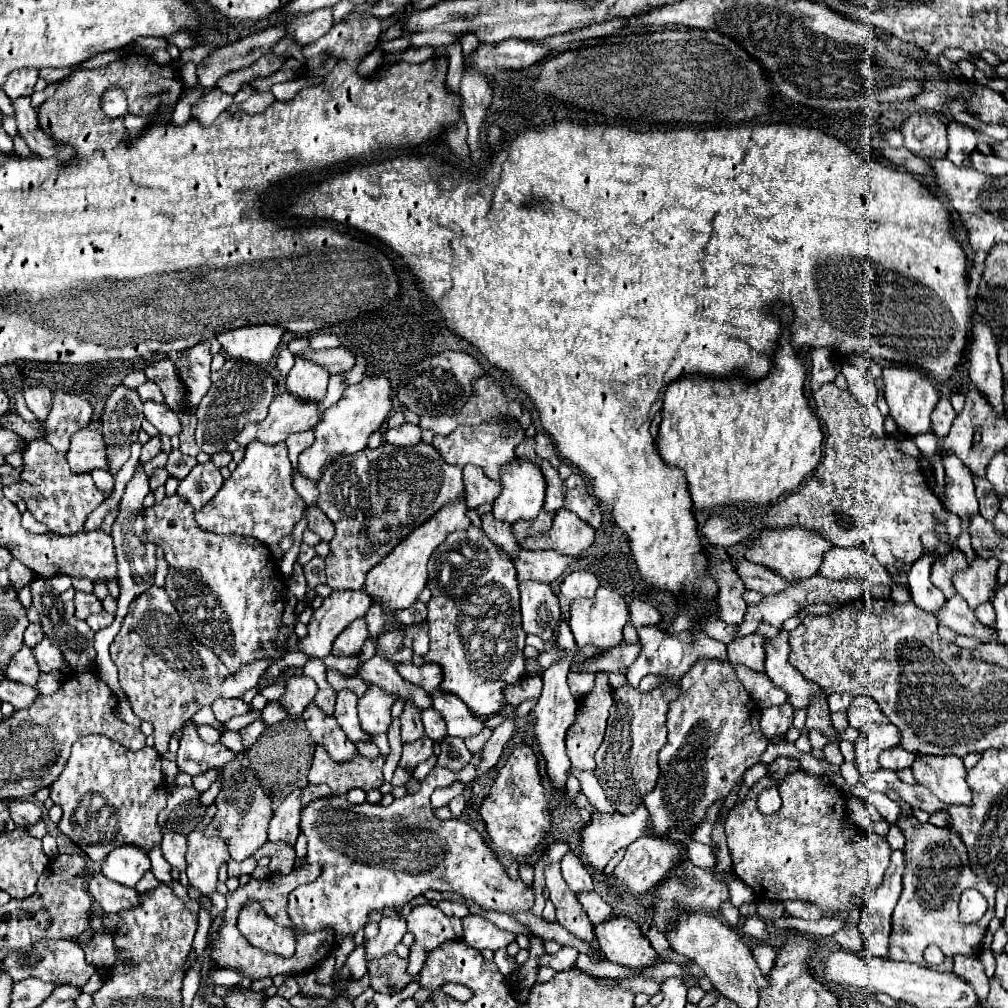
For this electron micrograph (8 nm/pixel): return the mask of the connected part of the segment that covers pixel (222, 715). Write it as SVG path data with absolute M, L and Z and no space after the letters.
M217 699L211 705L211 709L215 713L215 719L219 723L225 723L225 721L229 721L235 715L247 713L249 711L249 703L245 703L243 699Z

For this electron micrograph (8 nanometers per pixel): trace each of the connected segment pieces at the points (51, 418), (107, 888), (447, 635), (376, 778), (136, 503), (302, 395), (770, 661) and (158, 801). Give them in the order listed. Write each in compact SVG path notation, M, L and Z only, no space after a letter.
M55 389L51 411L45 419L47 425L45 441L49 441L57 451L65 453L65 449L69 449L69 437L85 429L85 425L91 421L91 415L93 407L89 405L87 399Z
M93 871L87 877L89 895L101 905L105 913L119 913L137 905L139 893L131 887L109 881L101 871Z
M469 525L465 531L451 533L447 541L433 553L429 561L427 587L431 589L431 601L427 603L429 651L423 659L441 665L443 681L439 689L457 695L477 717L487 717L501 711L507 705L503 693L505 687L517 685L525 675L525 631L521 629L515 565L499 553L497 545L481 527Z
M317 745L313 765L309 771L309 783L311 785L325 783L333 789L335 795L345 795L355 787L363 791L379 789L383 783L383 773L381 773L383 763L385 763L383 755L375 759L355 755L349 761L337 763L329 757L329 753L325 753L321 745Z
M143 463L135 469L133 479L125 485L125 493L119 501L119 511L111 529L111 537L115 541L115 553L117 553L117 565L119 565L119 581L121 581L121 597L119 597L119 609L117 609L117 617L115 621L121 623L123 617L129 611L129 601L133 601L135 597L139 597L141 593L145 593L145 589L149 589L149 583L153 583L155 579L155 545L147 539L145 533L145 519L143 519L143 499L149 495L151 487L149 487L149 477L143 469Z
M295 359L293 369L287 375L285 389L299 401L321 401L327 393L329 373L311 361Z
M781 631L777 637L765 643L765 673L777 687L789 693L789 703L795 709L805 707L811 695L823 695L819 685L805 681L801 673L789 663L787 631Z
M101 735L79 739L71 749L71 759L65 765L63 773L51 785L51 799L63 809L59 831L67 835L95 863L103 861L117 845L135 845L145 853L151 853L155 845L161 845L163 833L157 827L157 815L167 805L167 791L163 785L161 755L153 747L129 751L121 747L121 743Z

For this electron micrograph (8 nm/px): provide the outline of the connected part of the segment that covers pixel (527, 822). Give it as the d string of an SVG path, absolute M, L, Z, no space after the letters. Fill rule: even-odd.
M523 745L511 753L495 779L491 797L481 805L479 813L487 823L487 833L493 841L493 847L497 851L509 853L511 857L531 855L541 839L547 837L551 815L547 811L547 797L537 769L537 757L531 747Z

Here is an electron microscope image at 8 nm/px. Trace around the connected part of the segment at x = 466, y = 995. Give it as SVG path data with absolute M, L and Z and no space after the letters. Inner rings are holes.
M451 982L444 985L443 992L462 1002L469 1000L472 996L472 991L470 989Z

